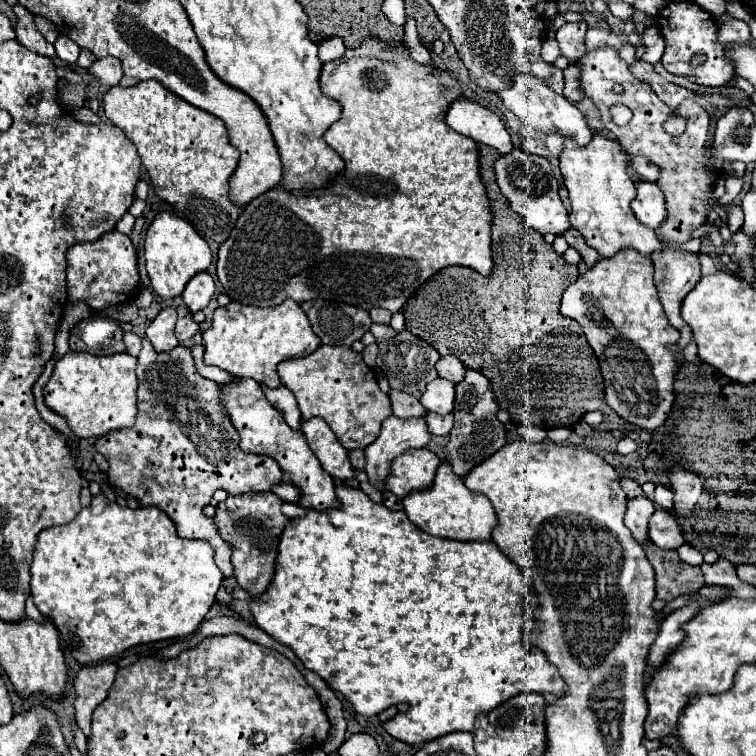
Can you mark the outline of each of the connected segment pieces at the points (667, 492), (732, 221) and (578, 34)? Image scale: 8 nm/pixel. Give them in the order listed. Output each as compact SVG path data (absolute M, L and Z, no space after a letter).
M656 485L654 496L654 503L661 508L671 510L673 508L673 493L670 488L663 485Z
M731 205L727 214L727 224L732 233L741 229L744 222L744 214L740 206Z
M568 23L556 31L560 51L570 63L576 63L584 55L586 29L588 29L586 23Z

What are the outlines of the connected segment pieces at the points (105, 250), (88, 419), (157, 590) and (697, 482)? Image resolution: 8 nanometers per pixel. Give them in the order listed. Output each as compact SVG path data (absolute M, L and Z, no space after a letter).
M114 229L94 243L78 243L68 249L68 295L72 303L84 301L92 311L102 311L126 303L138 285L138 255L128 235Z
M66 353L56 361L52 377L42 389L44 403L50 411L66 419L78 439L104 437L112 429L132 427L136 421L136 357L116 353L96 357L88 353Z
M96 495L74 521L40 531L30 587L38 611L54 623L74 659L80 665L90 665L112 659L134 645L192 635L210 611L222 579L224 573L214 563L210 543L180 539L174 523L158 507L130 509Z
M682 467L670 471L670 483L674 491L674 513L680 517L690 517L698 497L702 495L702 479Z

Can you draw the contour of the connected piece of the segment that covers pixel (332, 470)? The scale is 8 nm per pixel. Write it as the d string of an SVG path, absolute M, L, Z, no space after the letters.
M322 419L302 421L302 433L310 449L318 457L320 465L324 467L324 471L328 471L334 479L340 479L340 481L354 477L354 469L350 465L348 451L338 443L328 423L324 423Z

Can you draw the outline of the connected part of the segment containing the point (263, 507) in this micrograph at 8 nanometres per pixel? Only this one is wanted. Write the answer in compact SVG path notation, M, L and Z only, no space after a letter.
M248 493L228 497L216 507L214 523L218 527L220 537L232 547L232 565L234 565L234 579L242 589L246 589L252 597L266 591L274 575L276 563L276 549L280 535L288 523L288 517L282 515L282 499L274 493Z

